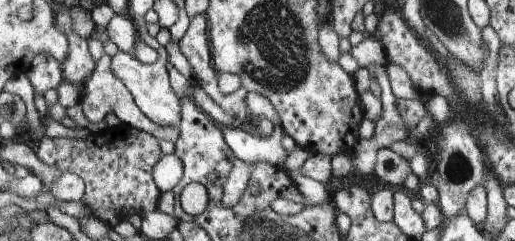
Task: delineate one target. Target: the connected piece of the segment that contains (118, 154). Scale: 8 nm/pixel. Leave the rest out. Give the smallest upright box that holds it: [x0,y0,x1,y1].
[37,123,163,220]

